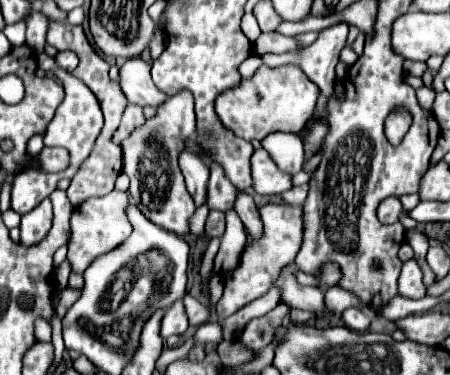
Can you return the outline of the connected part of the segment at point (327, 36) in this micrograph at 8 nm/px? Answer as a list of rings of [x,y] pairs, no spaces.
[[[339,22],[339,24],[333,24],[325,30],[319,32],[319,38],[311,44],[311,46],[305,46],[305,48],[299,48],[299,50],[293,50],[293,52],[285,52],[285,54],[263,54],[261,60],[267,64],[267,66],[285,66],[285,64],[297,64],[319,88],[321,88],[321,100],[317,102],[317,108],[315,108],[315,114],[321,116],[323,110],[325,110],[325,104],[327,104],[327,98],[333,94],[333,80],[335,80],[335,66],[339,62],[339,54],[345,46],[345,40],[347,40],[347,30],[349,30],[349,24],[345,22]]]

